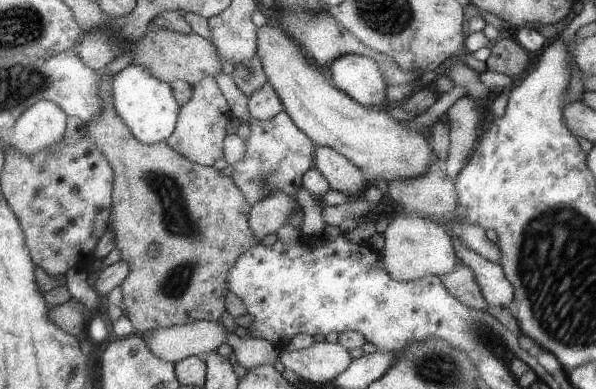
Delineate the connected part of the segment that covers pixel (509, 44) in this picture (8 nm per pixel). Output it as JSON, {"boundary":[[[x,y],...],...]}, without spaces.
{"boundary":[[[510,35],[497,39],[496,46],[492,47],[492,58],[488,58],[487,70],[516,76],[525,71],[530,63],[529,52]]]}

